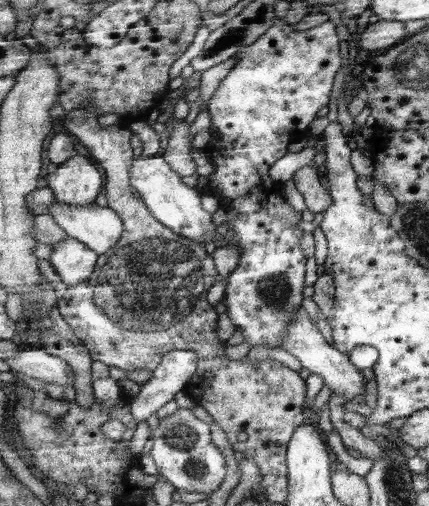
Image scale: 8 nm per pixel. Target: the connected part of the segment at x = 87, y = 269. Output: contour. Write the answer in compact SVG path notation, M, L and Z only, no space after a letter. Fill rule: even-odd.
M66 237L60 242L52 244L54 251L48 261L52 268L60 275L62 282L67 286L74 286L84 284L95 272L95 266L98 264L99 254L92 250L91 247L86 246L83 242L75 238Z

